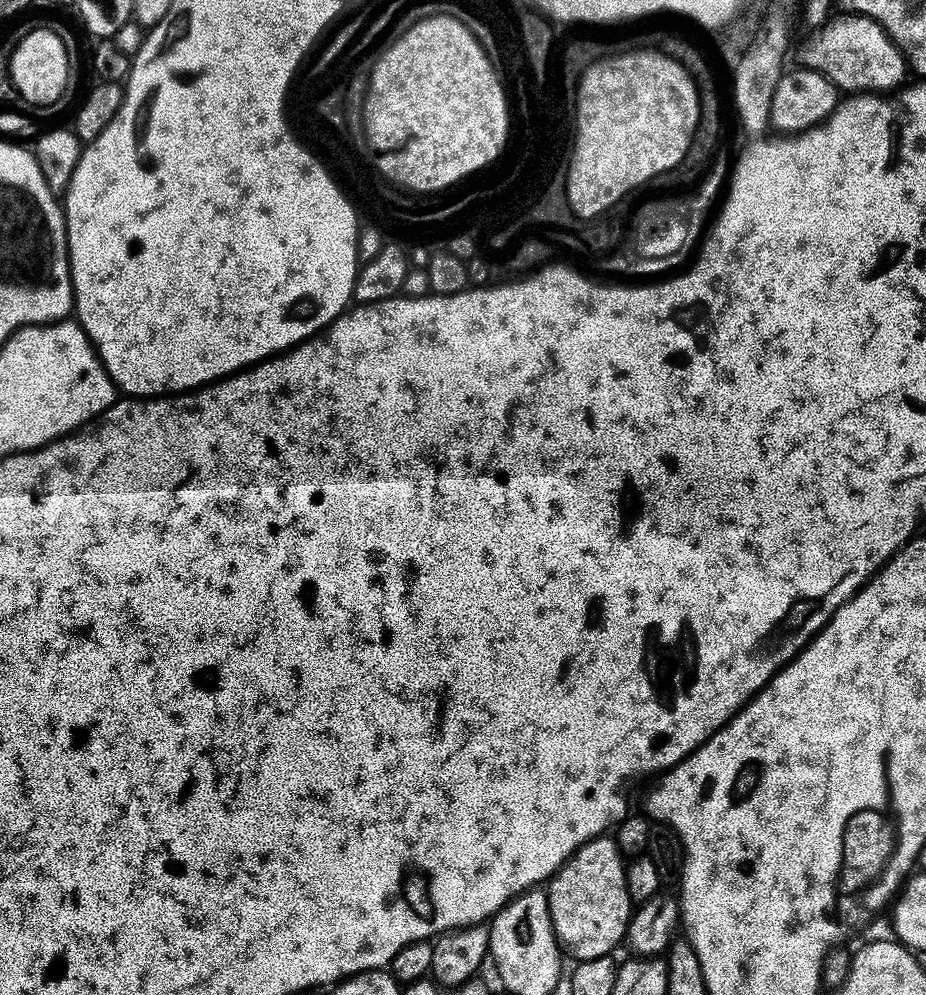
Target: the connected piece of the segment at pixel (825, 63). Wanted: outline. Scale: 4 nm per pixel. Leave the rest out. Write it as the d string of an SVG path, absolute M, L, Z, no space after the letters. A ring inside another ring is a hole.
M859 14L834 20L825 23L817 31L821 32L805 46L805 69L821 72L844 94L892 94L905 87L904 79L910 76L907 59L900 45L888 37L882 25Z

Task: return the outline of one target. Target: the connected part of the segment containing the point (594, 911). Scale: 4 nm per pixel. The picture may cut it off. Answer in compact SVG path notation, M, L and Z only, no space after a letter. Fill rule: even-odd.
M601 838L578 849L547 885L556 936L561 949L571 959L573 956L573 961L612 956L615 948L625 943L634 915L627 874L626 857L615 839Z

